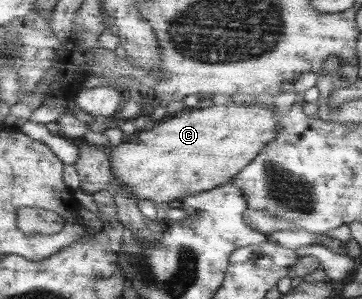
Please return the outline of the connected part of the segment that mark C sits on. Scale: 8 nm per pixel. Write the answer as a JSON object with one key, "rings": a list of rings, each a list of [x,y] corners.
{"rings":[[[229,101],[225,106],[212,105],[203,108],[183,110],[174,117],[166,117],[153,126],[127,137],[111,154],[111,165],[116,185],[127,189],[139,201],[168,203],[185,202],[188,196],[222,186],[232,180],[241,169],[255,159],[260,149],[277,134],[278,111],[267,109],[258,103],[236,105]]]}

